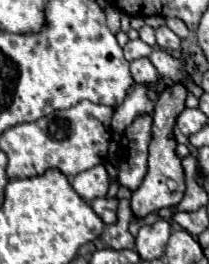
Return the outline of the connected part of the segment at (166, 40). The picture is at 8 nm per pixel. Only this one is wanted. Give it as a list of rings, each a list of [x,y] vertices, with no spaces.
[[[168,27],[156,29],[156,43],[160,49],[166,49],[166,51],[178,51],[180,49],[180,37],[176,33],[172,33]]]

